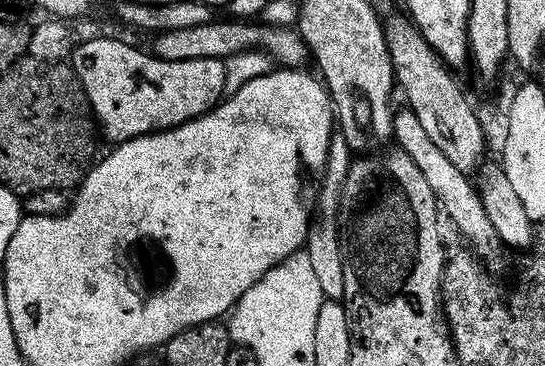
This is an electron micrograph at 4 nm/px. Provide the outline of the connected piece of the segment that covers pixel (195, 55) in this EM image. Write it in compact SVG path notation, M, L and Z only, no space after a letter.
M213 19L209 23L201 23L193 27L160 32L155 42L149 45L150 52L166 61L184 61L185 59L228 59L238 53L247 53L250 49L260 49L268 53L279 67L302 70L308 64L309 50L302 35L294 28L285 25L265 25L251 19Z

